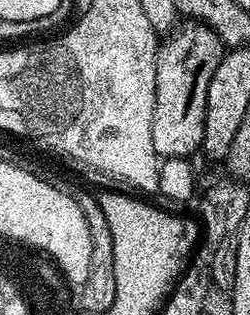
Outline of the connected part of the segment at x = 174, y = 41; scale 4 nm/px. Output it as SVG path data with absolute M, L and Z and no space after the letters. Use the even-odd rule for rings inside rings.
M184 20L179 23L157 45L156 48L156 87L154 88L154 128L152 131L154 132L154 152L161 159L165 158L187 158L191 159L193 157L192 153L199 151L204 144L204 121L206 120L206 108L208 105L206 104L206 92L210 88L210 80L214 76L214 72L218 68L218 64L223 60L224 55L226 53L226 47L224 45L224 41L222 41L219 36L217 36L215 30L209 28L209 26L203 26L201 22L193 22L191 20Z

